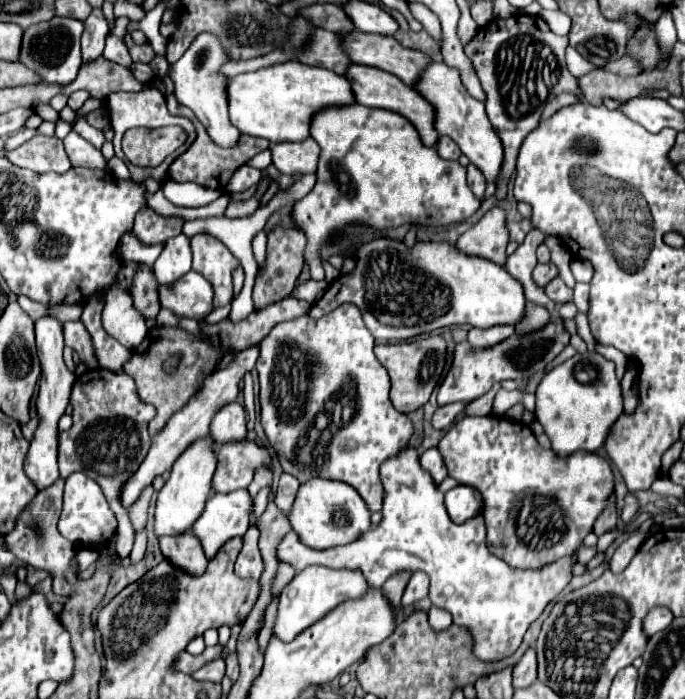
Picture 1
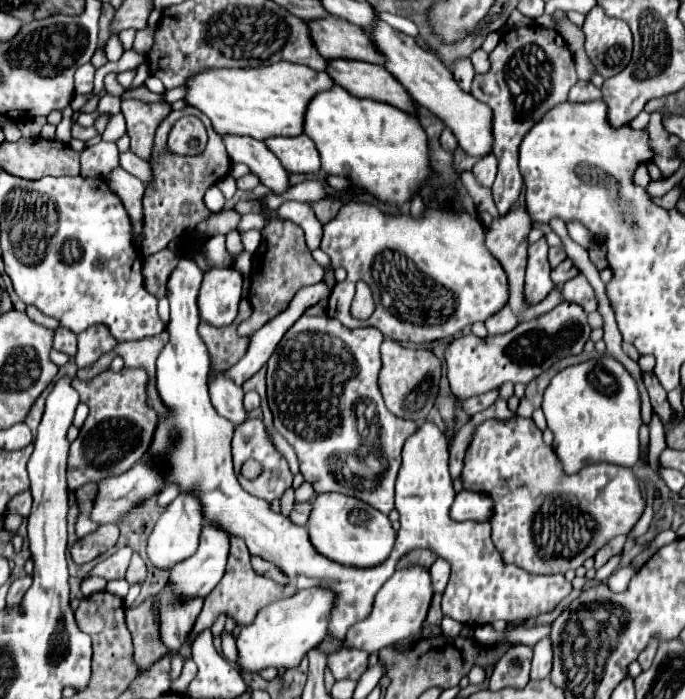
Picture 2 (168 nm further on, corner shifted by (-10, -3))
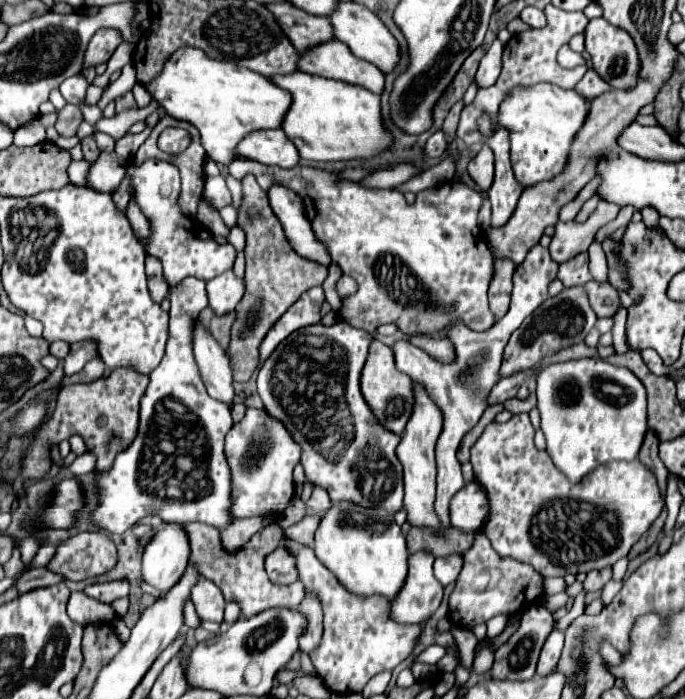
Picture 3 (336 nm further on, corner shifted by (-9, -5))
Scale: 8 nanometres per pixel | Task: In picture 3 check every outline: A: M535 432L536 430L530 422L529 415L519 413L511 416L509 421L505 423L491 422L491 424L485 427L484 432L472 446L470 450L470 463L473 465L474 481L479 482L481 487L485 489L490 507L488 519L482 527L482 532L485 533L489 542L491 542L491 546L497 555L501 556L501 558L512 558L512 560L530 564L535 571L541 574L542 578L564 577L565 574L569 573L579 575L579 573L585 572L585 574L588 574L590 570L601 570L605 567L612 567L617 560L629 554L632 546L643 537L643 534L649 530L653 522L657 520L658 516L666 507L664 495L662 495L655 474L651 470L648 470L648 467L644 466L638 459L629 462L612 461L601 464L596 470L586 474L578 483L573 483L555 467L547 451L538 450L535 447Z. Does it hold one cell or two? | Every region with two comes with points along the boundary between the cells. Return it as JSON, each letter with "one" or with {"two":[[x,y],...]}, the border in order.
{"A":"one"}

